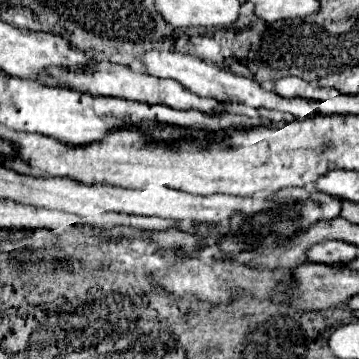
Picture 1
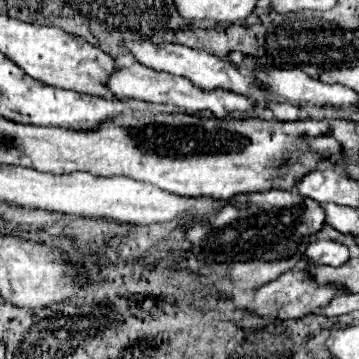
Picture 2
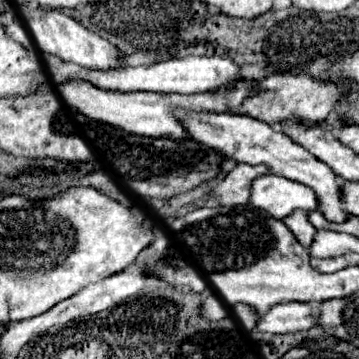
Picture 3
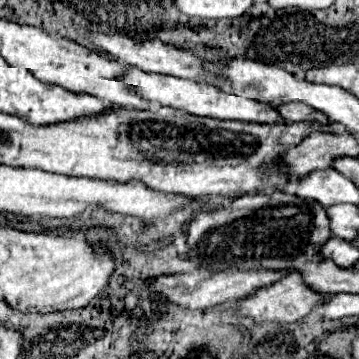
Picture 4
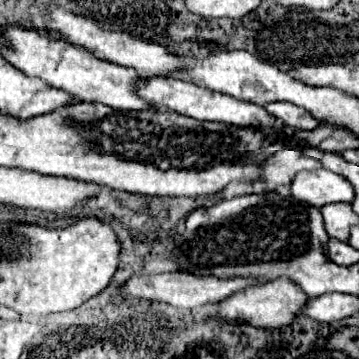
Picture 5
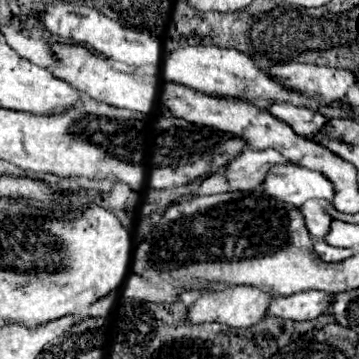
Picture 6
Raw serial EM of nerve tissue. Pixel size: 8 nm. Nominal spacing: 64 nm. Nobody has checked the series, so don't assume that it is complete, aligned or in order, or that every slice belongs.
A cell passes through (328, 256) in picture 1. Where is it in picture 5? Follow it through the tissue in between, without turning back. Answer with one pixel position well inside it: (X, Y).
(342, 254)

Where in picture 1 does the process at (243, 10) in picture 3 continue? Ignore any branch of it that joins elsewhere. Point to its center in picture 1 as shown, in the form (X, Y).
(191, 0)

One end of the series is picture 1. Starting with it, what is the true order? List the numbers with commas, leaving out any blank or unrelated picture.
1, 2, 4, 5, 6, 3

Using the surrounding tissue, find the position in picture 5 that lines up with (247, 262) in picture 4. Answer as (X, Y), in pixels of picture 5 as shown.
(246, 262)

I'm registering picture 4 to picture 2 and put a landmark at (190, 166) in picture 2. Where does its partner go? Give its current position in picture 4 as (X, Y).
(199, 167)

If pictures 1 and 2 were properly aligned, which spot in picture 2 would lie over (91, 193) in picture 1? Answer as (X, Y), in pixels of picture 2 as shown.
(101, 189)

